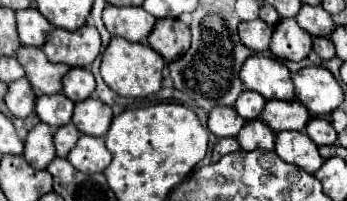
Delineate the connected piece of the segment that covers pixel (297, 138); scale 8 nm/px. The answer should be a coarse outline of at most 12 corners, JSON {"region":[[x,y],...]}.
{"region":[[278,132],[276,154],[314,174],[324,164],[306,132]]}

